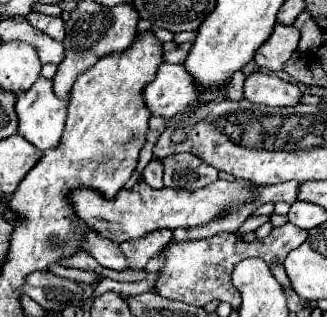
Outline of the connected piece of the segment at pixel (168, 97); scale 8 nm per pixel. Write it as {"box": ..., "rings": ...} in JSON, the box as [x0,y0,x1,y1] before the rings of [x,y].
{"box":[142,63,224,119],"rings":[[[162,63],[156,71],[156,77],[142,89],[146,109],[164,119],[172,119],[198,99],[214,101],[220,95],[224,95],[224,87],[216,89],[216,93],[196,93],[196,85],[192,85],[192,77],[188,77],[184,65],[170,63]]]}

